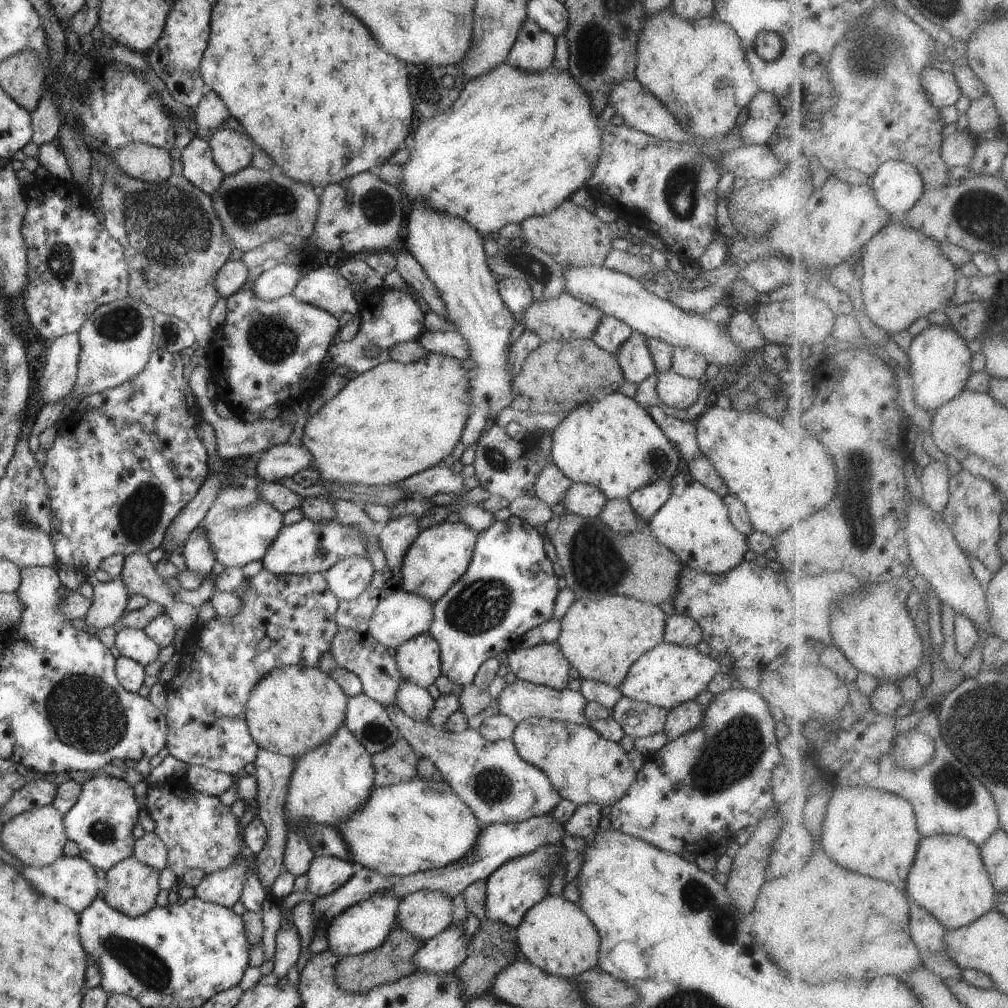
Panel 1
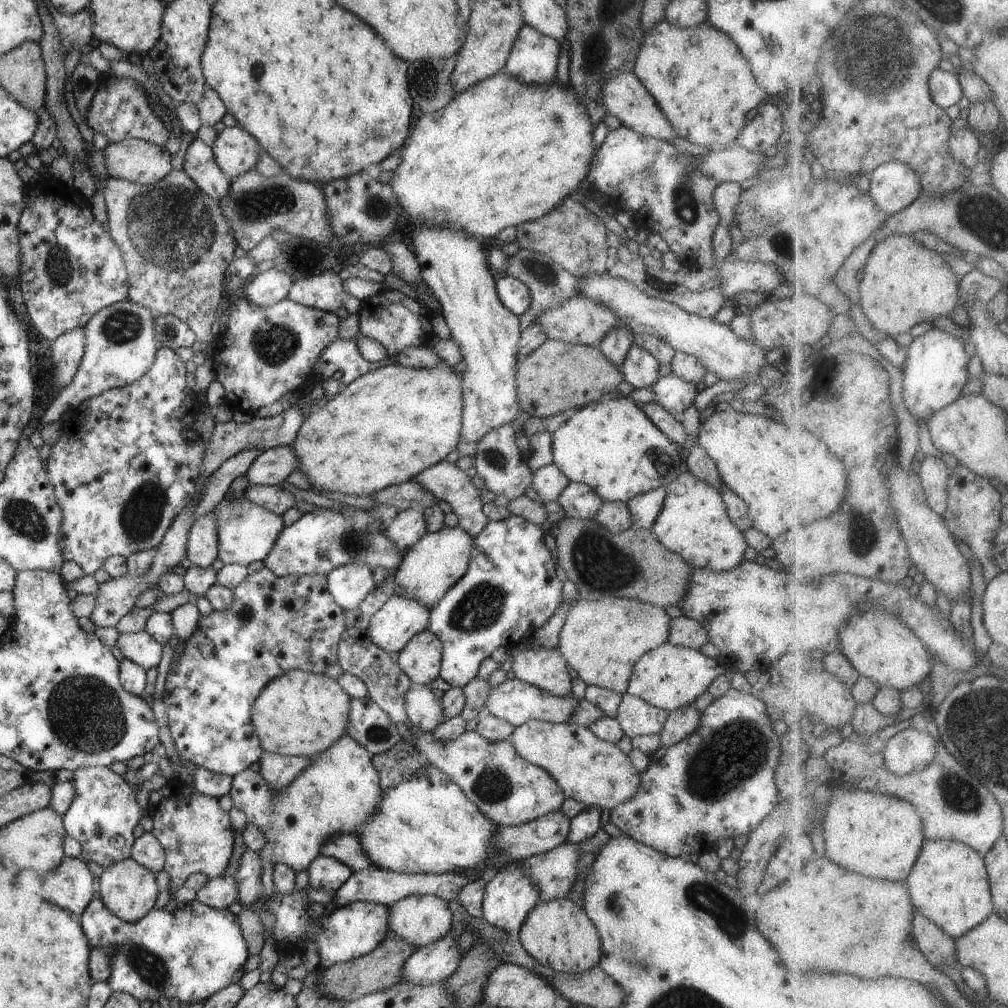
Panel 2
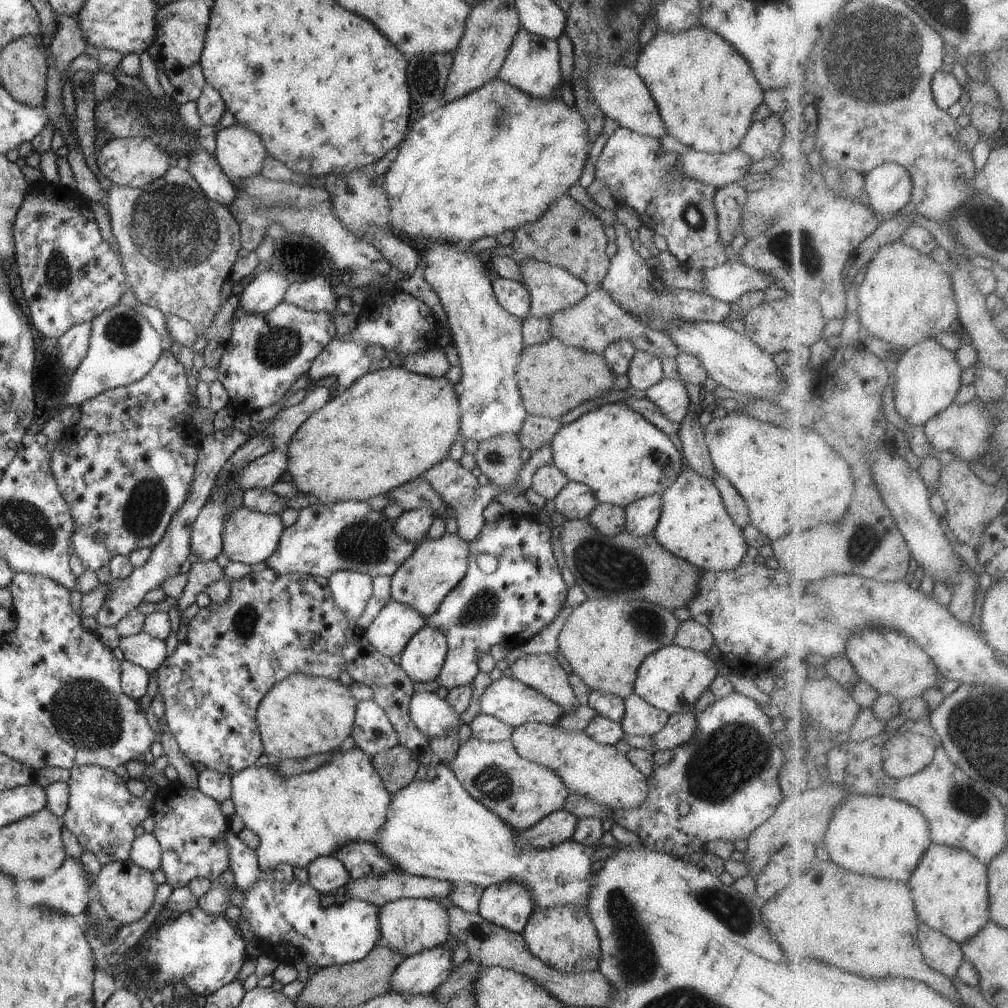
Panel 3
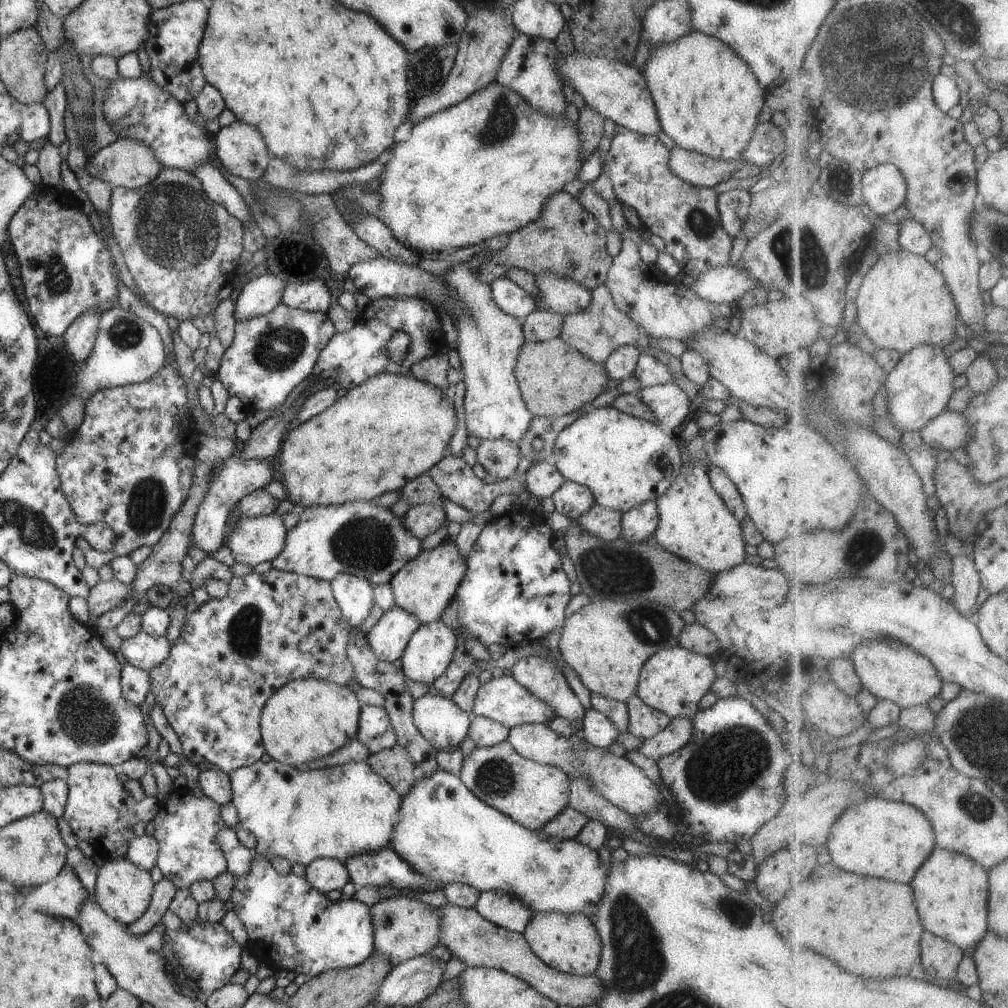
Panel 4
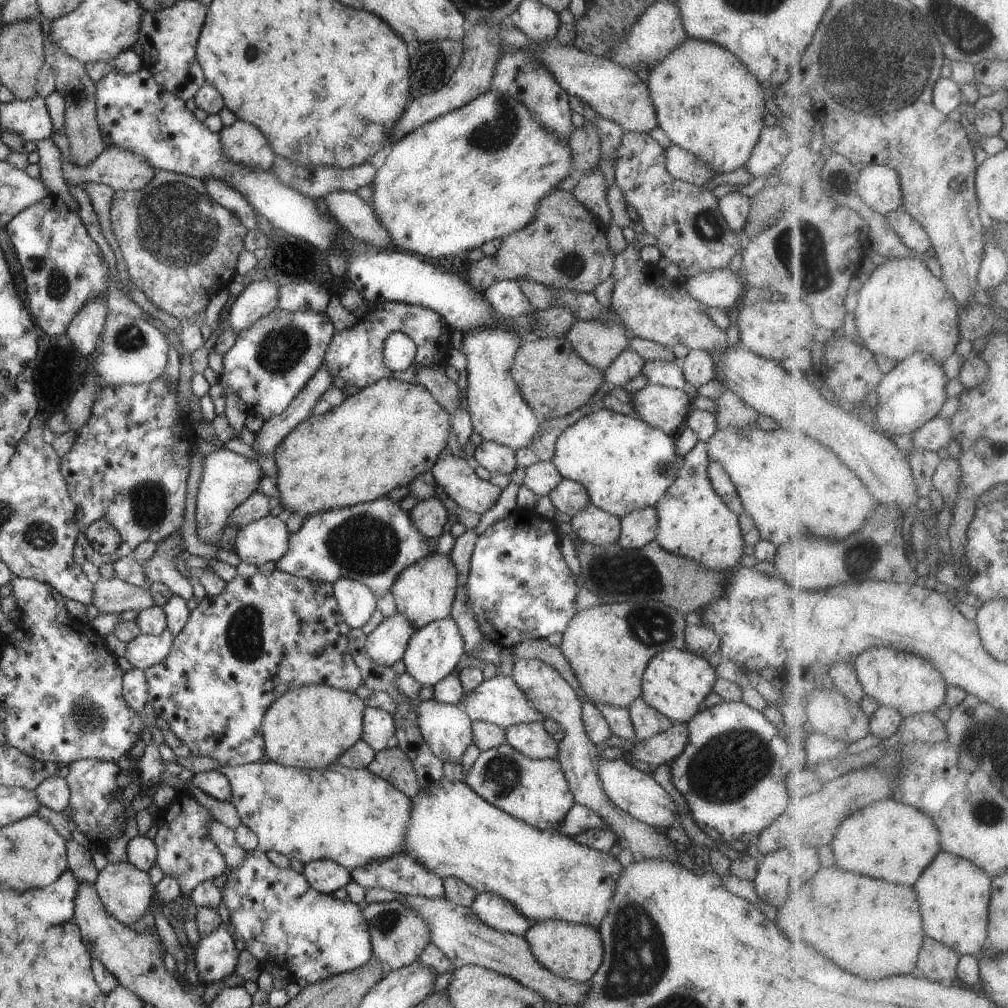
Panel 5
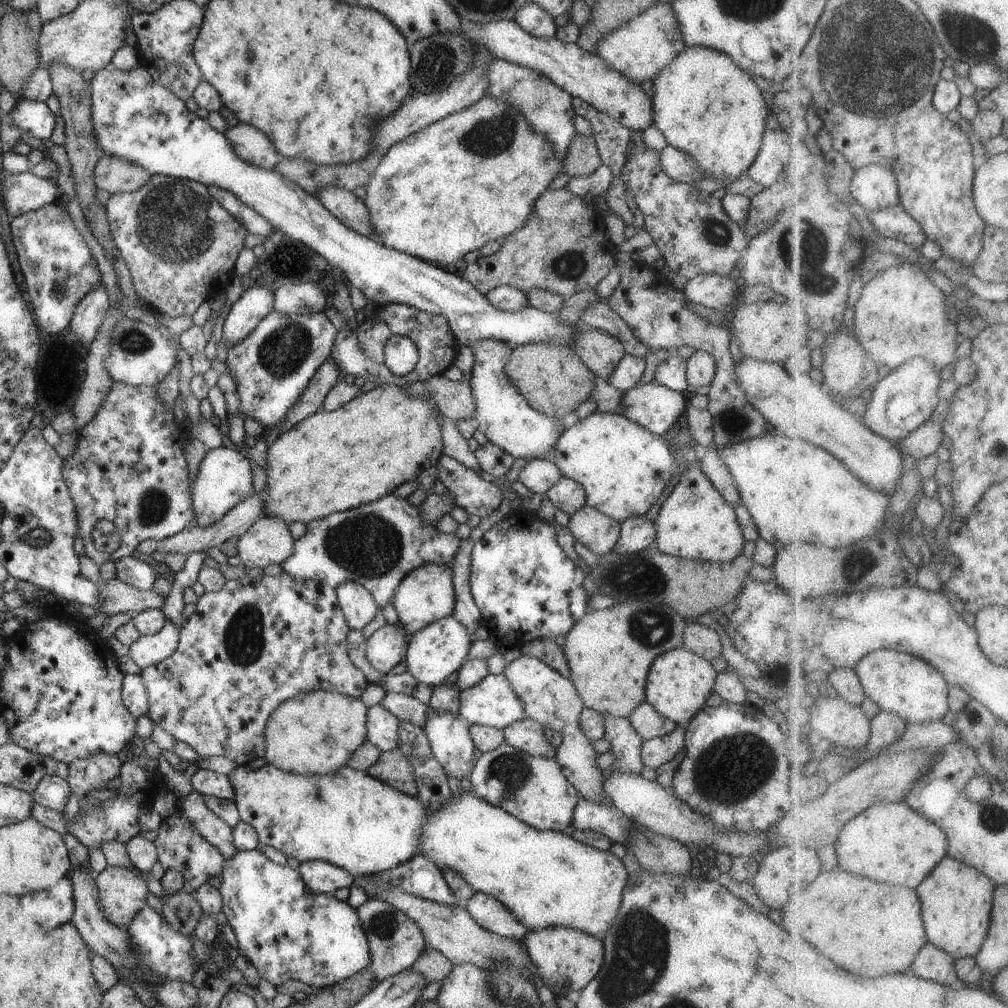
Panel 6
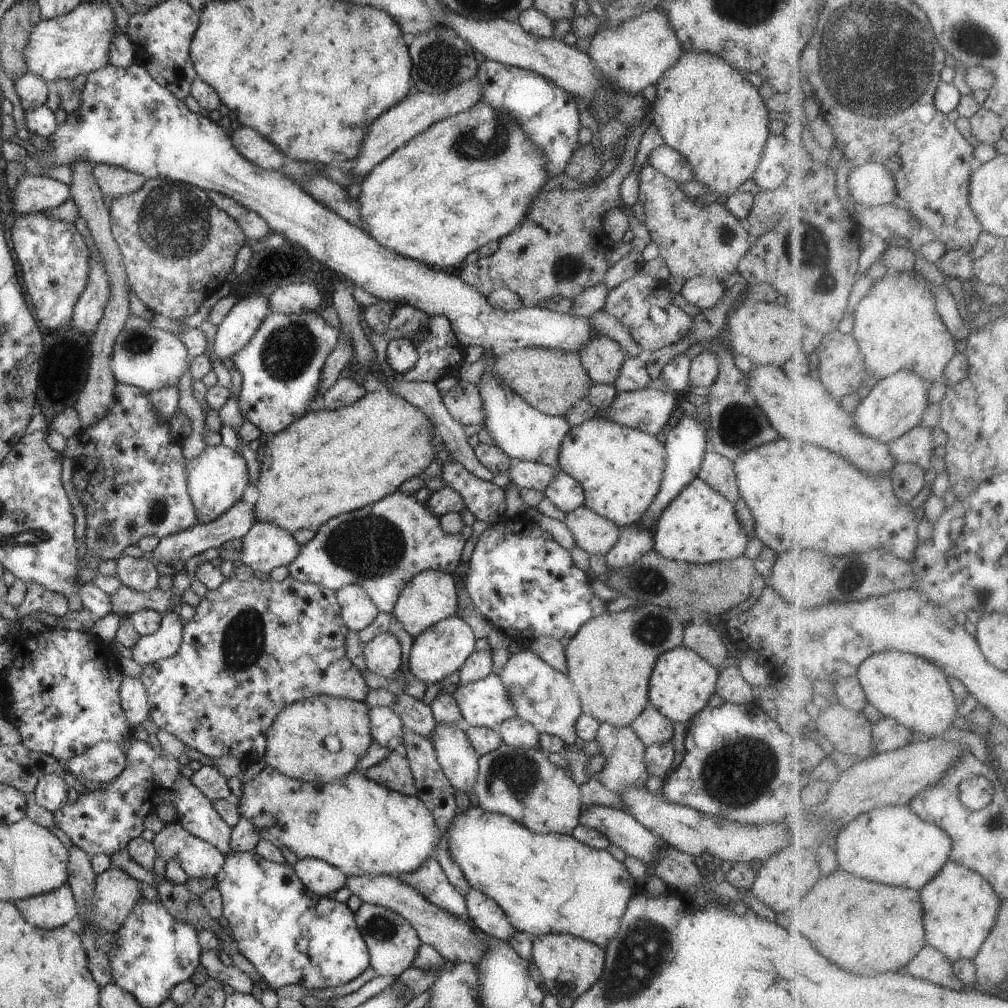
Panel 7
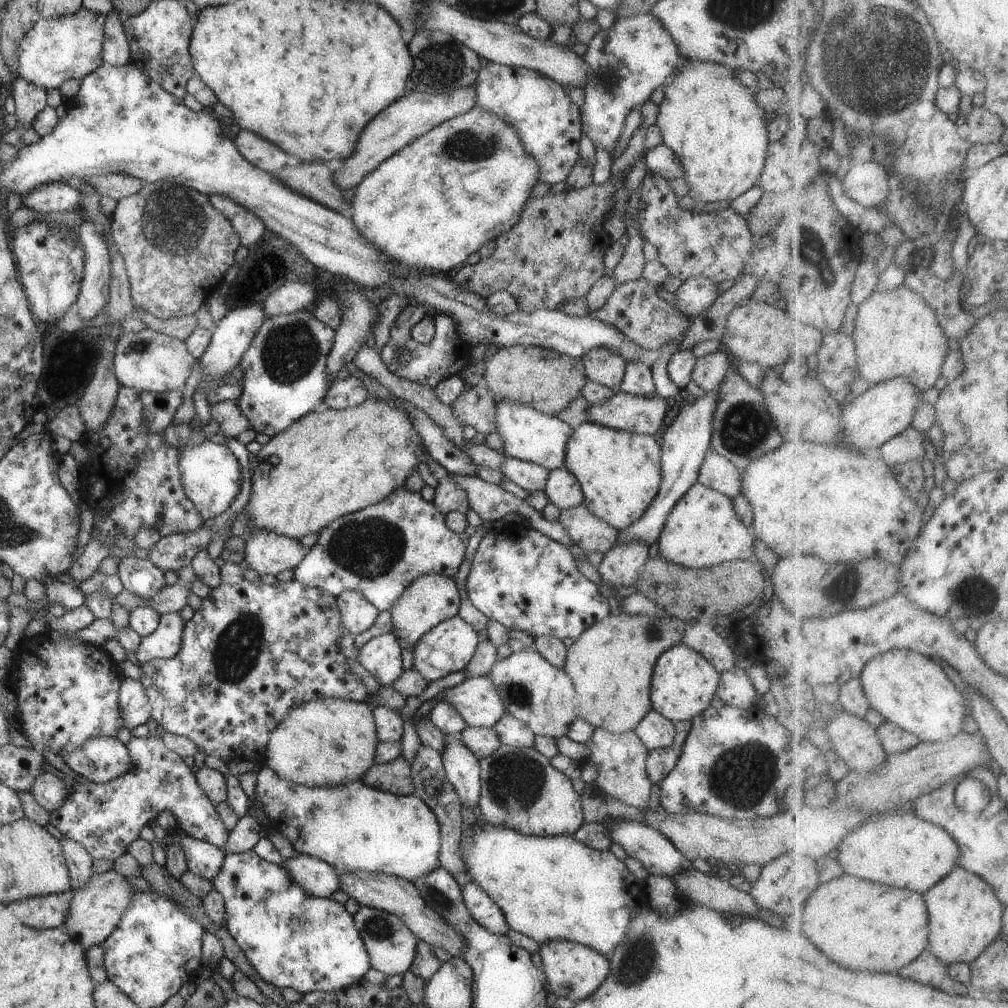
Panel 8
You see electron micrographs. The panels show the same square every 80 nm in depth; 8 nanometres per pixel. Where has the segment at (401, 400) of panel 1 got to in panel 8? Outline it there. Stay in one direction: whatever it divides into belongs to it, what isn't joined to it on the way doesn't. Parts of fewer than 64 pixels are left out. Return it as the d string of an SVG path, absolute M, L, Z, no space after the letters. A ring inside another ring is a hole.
M369 396L360 406L312 411L272 437L250 465L252 494L246 506L248 531L263 529L300 540L308 534L320 533L336 518L381 502L401 488L417 471L425 452L423 439L414 429L405 405Z

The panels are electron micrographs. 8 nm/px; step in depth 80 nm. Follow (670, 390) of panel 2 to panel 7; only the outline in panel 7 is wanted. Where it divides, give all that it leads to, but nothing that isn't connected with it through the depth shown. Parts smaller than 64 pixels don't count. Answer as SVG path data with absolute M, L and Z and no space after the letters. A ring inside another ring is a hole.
M654 385L636 392L620 392L614 402L606 410L600 410L598 415L656 437L676 410L677 396L672 392L662 392Z

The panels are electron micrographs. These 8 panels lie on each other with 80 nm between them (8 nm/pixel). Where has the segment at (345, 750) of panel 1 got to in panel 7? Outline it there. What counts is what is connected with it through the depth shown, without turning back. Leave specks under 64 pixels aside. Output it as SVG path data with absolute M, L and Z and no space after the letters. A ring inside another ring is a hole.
M267 766L254 778L243 779L238 811L254 824L260 839L274 844L278 849L288 848L298 859L324 860L346 877L362 874L400 876L416 872L428 858L435 855L439 842L434 816L417 797L392 792L382 784L368 780L364 773L357 770L332 784L315 784L292 780Z

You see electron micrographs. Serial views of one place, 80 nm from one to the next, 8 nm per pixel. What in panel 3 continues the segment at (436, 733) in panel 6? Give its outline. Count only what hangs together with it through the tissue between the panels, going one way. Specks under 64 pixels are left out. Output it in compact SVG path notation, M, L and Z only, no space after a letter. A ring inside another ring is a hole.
M414 692L409 702L409 715L417 729L429 739L456 731L464 724L458 714L435 692Z

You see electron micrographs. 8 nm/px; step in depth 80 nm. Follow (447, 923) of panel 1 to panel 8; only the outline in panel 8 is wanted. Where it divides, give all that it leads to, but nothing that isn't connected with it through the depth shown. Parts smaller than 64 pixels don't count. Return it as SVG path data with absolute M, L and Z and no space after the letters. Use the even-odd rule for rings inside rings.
M361 906L353 920L369 955L371 968L387 977L405 974L410 969L419 940L400 918L376 908Z

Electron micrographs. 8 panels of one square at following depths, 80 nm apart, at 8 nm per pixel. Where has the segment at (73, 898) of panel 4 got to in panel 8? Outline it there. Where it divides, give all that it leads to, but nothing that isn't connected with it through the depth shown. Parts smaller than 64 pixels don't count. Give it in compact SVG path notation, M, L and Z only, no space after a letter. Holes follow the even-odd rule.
M69 889L61 894L26 898L20 902L12 902L10 906L20 922L30 928L62 928L69 914L73 892Z

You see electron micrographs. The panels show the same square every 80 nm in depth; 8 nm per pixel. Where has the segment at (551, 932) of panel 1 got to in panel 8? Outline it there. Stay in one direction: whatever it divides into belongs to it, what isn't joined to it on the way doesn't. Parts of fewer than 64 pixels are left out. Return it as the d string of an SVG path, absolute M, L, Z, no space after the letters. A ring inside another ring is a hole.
M570 940L549 941L540 945L537 962L544 967L546 990L556 998L578 1003L592 995L607 980L610 966L606 956L585 945Z

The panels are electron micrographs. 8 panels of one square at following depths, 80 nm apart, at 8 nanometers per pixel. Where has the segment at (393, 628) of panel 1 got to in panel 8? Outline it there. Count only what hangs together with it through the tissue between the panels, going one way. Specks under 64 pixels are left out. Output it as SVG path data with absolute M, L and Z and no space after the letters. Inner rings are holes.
M393 633L372 638L359 648L358 663L383 686L391 686L404 671L403 647Z

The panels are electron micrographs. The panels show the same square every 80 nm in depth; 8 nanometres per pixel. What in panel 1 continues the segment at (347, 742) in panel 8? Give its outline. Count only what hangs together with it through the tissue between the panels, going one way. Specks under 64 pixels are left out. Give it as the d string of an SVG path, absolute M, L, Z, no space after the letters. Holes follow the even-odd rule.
M318 667L274 668L252 688L246 704L246 722L260 749L297 759L319 747L341 728L348 698L333 678Z

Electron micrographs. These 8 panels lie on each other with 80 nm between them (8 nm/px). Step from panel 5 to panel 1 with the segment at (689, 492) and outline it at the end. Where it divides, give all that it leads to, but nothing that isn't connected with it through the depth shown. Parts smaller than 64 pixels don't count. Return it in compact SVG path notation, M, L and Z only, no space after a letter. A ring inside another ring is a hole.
M685 470L678 472L670 479L670 486L672 486L672 495L664 506L652 516L652 520L648 524L649 531L658 540L658 543L674 552L684 567L697 572L724 574L745 561L745 554L749 551L747 538L737 532L731 524L723 499L710 488L699 484Z

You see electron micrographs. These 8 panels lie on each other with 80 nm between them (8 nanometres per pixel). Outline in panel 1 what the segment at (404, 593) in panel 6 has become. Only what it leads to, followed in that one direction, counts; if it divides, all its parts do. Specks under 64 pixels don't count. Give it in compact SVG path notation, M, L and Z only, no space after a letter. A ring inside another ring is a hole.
M445 521L422 531L404 556L401 567L402 581L400 582L400 589L404 592L412 592L416 596L422 596L424 600L430 600L433 604L436 603L466 573L476 542L477 533L472 528L468 528L462 521L456 522L456 524Z

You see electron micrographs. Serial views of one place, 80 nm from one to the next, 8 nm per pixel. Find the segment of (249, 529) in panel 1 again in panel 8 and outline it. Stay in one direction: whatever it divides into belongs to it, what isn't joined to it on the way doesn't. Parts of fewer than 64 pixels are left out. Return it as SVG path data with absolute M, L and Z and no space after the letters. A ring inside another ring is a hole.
M252 529L245 535L247 567L260 576L268 574L276 577L285 570L294 570L296 566L308 555L309 548L304 548L300 540L295 540L283 535L275 534L263 529Z

